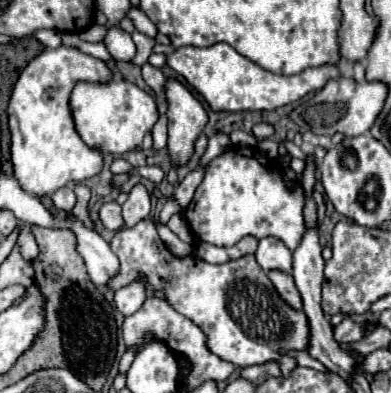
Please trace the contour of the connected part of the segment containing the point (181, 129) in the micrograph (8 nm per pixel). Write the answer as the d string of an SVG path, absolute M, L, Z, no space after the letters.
M176 78L166 80L164 94L168 102L168 150L176 164L184 164L194 150L194 140L208 122L208 114L198 98Z

